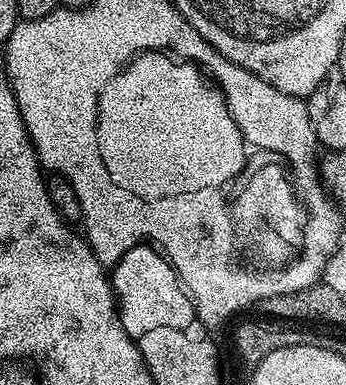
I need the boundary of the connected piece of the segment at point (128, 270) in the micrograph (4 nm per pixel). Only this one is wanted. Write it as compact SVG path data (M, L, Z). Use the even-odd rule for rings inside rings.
M129 249L112 268L111 285L119 306L122 326L135 342L144 340L145 333L159 328L173 328L182 331L196 325L197 314L194 302L189 296L186 294L184 300L176 300L168 294L164 296L164 286L156 284L156 270L140 270L140 260L136 262L136 256L132 256L132 249Z

